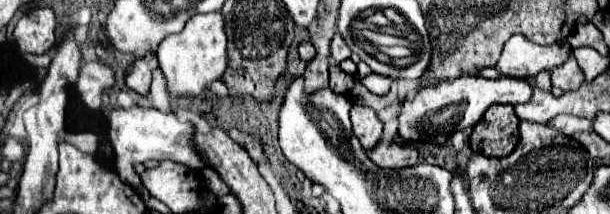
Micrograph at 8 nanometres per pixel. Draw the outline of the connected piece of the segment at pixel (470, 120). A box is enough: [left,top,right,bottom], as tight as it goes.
[398,77,532,145]

